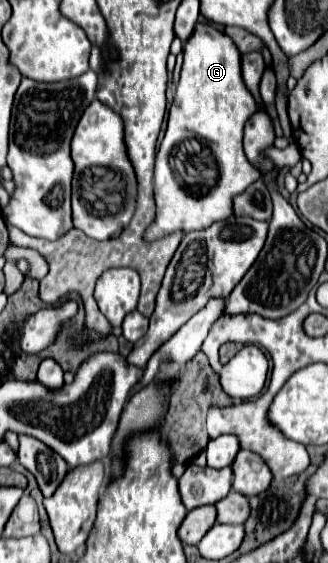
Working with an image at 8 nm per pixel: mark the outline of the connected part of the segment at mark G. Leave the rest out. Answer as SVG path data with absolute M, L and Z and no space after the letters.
M199 23L183 47L185 61L177 83L175 99L169 109L169 123L165 137L159 145L154 169L154 197L156 214L153 225L147 229L147 241L165 237L171 231L207 229L219 219L231 217L231 197L243 193L247 185L257 181L261 173L247 161L243 153L243 127L245 121L255 113L257 105L251 91L243 85L239 73L239 51L231 45L231 39L217 31L209 23Z

